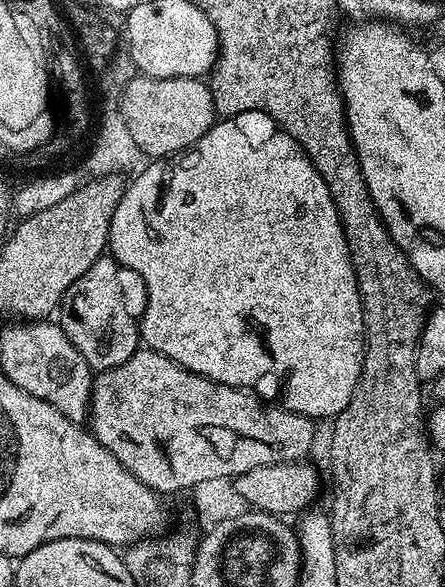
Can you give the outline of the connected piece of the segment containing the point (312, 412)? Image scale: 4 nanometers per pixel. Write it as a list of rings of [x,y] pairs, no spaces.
[[[247,110],[243,114],[218,119],[199,142],[177,152],[174,156],[162,156],[146,163],[141,172],[128,181],[119,206],[115,206],[115,218],[111,218],[108,251],[122,269],[134,272],[145,287],[145,313],[140,313],[141,344],[153,352],[182,364],[188,372],[194,372],[226,384],[232,388],[252,389],[252,384],[270,376],[281,383],[279,403],[295,414],[308,416],[314,422],[336,418],[351,402],[351,394],[359,382],[359,374],[365,357],[365,323],[363,306],[357,285],[357,275],[351,266],[347,238],[335,202],[327,190],[327,182],[315,170],[311,158],[265,112]]]

